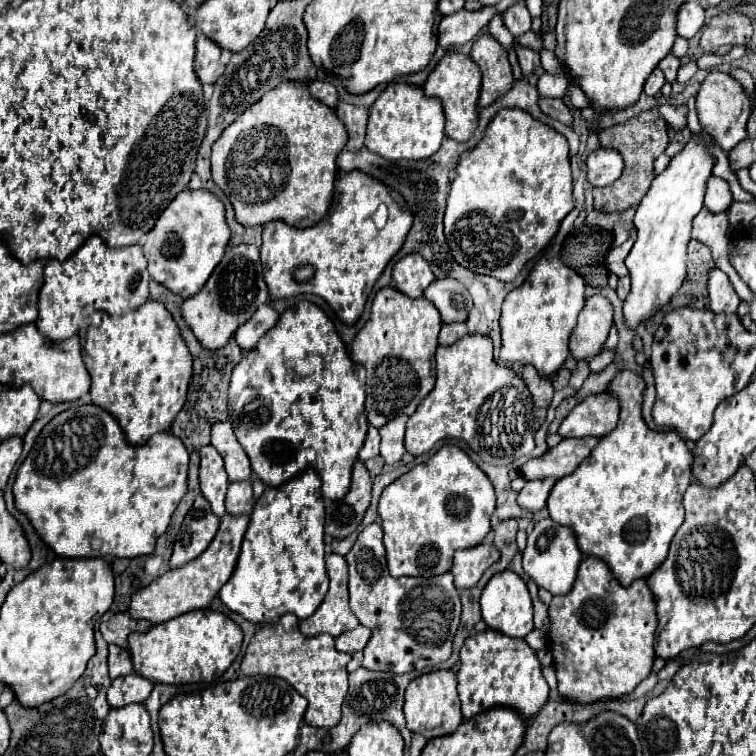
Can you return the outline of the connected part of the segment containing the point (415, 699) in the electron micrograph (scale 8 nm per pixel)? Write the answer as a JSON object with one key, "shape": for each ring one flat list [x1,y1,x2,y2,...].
{"shape":[[436,670,422,674,420,678,414,678,406,688,406,702,404,702,404,714,408,722,408,730,414,734,422,734,426,740,452,734,460,722,464,720,456,690,456,672,454,670]]}

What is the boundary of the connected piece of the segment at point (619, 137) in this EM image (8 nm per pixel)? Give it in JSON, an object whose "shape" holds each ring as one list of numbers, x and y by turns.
{"shape":[[642,112,642,114,626,120,624,124,616,124,616,126,602,130,602,134,598,138,600,138,602,146,614,146,622,154,626,166,624,166,622,176,616,182,612,182,606,188,594,188,596,208,604,210,604,212,618,212,618,210,626,210,630,206,636,206,640,202,640,198,644,198,644,194,648,192,650,182,654,180,654,176,652,176,654,158,660,156,668,144,666,120,660,118,658,114]]}

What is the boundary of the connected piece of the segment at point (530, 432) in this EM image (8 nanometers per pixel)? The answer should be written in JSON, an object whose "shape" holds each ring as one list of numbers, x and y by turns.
{"shape":[[468,334,452,346,438,346,436,350,436,386,420,402,416,412,408,418,404,444,414,456,426,454,442,438,464,440,484,462,494,466,512,464,512,460,526,456,534,450,534,414,532,396,524,380,508,366,500,366,492,356,492,340,482,334]]}

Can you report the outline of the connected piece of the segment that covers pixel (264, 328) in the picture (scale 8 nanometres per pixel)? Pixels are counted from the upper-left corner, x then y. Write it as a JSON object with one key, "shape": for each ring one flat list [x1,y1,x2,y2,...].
{"shape":[[264,304,260,306,260,310,256,310,256,314,244,322,244,326,240,326,240,330,236,330,234,338,238,342,238,346,242,350,252,350,256,346,256,342,276,324,278,320,278,312,270,306,270,304]]}

